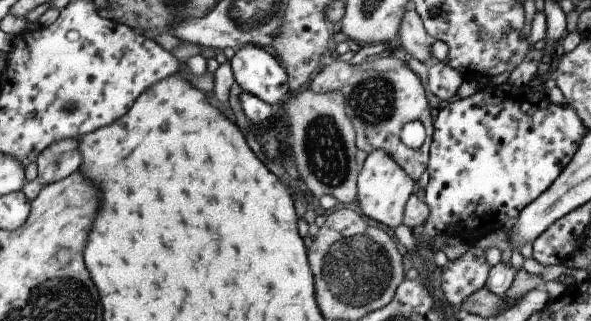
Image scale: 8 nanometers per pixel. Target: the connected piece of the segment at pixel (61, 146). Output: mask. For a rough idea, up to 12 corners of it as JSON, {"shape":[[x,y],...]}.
{"shape":[[78,139],[52,142],[37,157],[41,186],[80,170]]}

